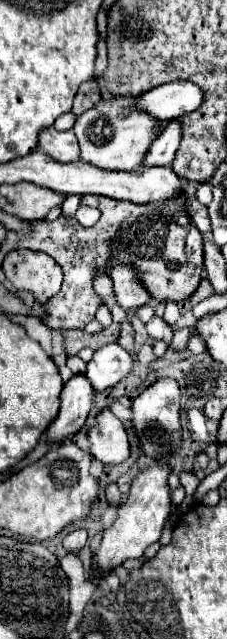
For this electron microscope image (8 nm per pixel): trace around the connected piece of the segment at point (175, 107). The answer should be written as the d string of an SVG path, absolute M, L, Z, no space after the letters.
M172 81L166 85L158 85L152 91L138 95L134 107L142 109L150 117L160 121L172 121L190 113L202 105L204 93L198 85L190 81Z

